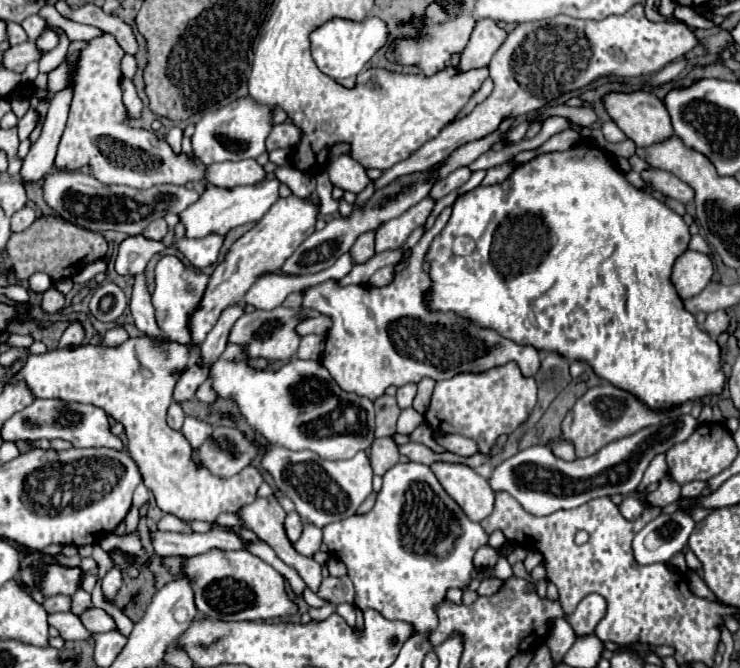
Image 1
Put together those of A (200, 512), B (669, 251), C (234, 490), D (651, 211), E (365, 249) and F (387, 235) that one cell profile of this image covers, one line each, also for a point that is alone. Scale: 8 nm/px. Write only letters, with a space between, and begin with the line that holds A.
A C
B D
E
F

